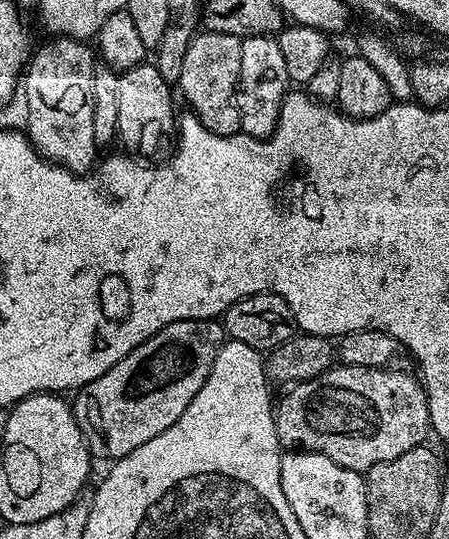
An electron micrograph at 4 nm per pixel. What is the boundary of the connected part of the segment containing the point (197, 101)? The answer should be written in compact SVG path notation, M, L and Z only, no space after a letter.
M203 29L190 39L190 47L184 56L184 68L176 83L182 89L189 109L216 136L232 137L240 131L240 112L235 96L238 94L240 76L240 48L242 39L228 36L224 32Z

